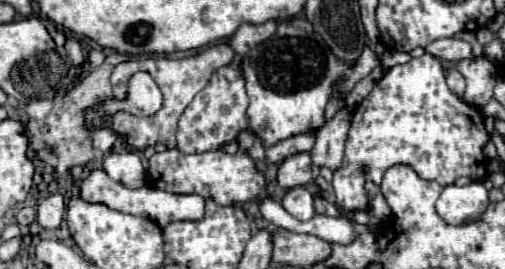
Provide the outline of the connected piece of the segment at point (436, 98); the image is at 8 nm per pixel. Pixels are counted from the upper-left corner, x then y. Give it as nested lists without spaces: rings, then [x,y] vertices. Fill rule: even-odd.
[[[425,52],[421,58],[413,58],[407,64],[389,68],[385,76],[375,84],[371,94],[357,106],[345,142],[343,164],[339,170],[333,172],[333,192],[337,198],[337,206],[347,214],[357,210],[367,212],[369,194],[365,190],[365,184],[367,182],[381,184],[383,172],[393,164],[407,164],[415,168],[415,172],[421,178],[435,180],[441,186],[453,184],[461,176],[469,176],[481,182],[487,176],[487,160],[483,156],[483,146],[487,142],[489,142],[489,134],[485,130],[483,112],[475,106],[469,106],[463,98],[455,96],[449,90],[449,86],[445,84],[441,62]]]

